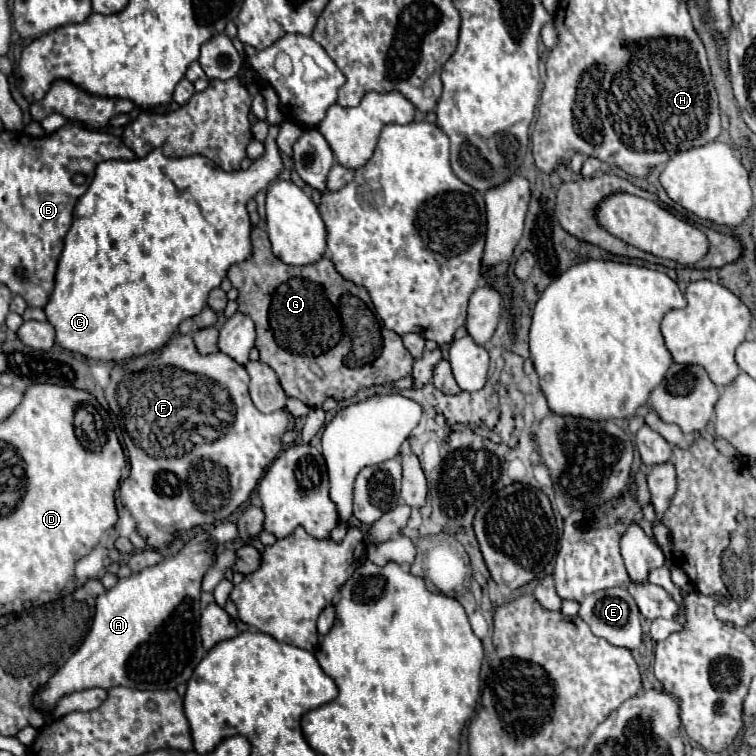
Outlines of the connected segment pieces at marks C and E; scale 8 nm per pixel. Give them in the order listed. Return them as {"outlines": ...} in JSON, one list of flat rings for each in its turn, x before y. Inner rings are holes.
{"outlines":[[[270,124,270,134,264,142,266,152,262,158,254,160,252,166,248,170,238,170,238,172,224,172,220,166,212,164,210,160,206,160,204,156,186,156,186,158,168,158,162,154,162,150,152,150,146,158,136,158,136,160,106,160,100,162,96,166,96,174,94,180,90,184,90,188,86,190,86,194,82,194,76,202,74,208,74,220,72,226,64,238,64,250,60,254,58,260,58,270,56,270,56,284,54,284,54,292,48,300,48,304,44,306,46,318,48,322,56,328,56,342,70,350,70,352,78,352,86,358,92,360,124,360,124,358,132,358,132,356,142,356,150,350,158,350,162,348,170,336,174,334,174,330,178,328,178,324,186,318,196,316,208,300,208,294,212,288,218,288,222,278,226,276,226,270,232,264,244,262,252,256,252,244,250,244,250,218,246,212,246,204,250,198,254,198,262,188,266,188,282,170,282,160,280,160,280,152,276,148,274,138,278,136,280,126,278,124]],[[608,588,608,590,600,590,600,592,586,596,580,602,578,616,590,626,594,636,604,638,612,646,636,650,642,642,642,628,640,628,640,620,638,620,640,612,638,612,634,598,630,598,626,588]]]}

